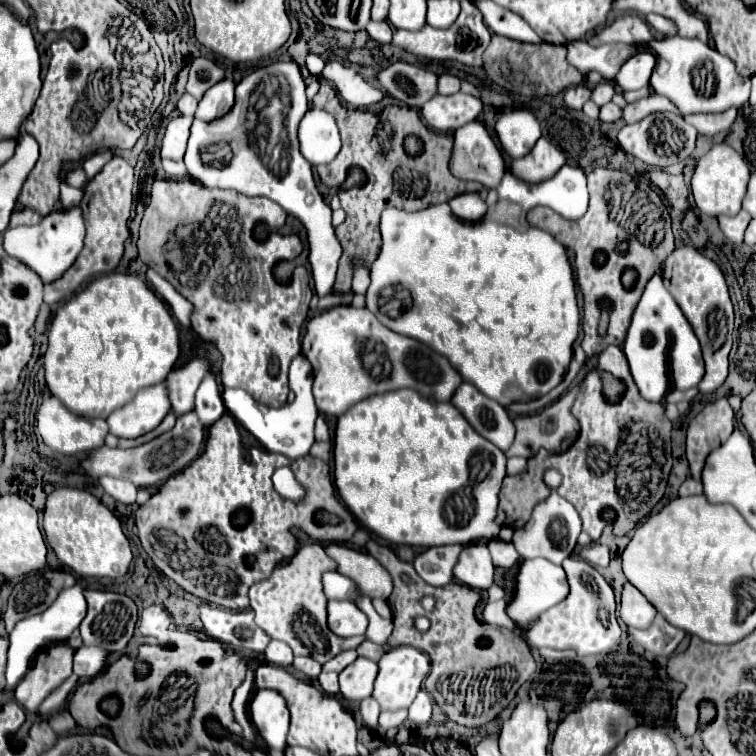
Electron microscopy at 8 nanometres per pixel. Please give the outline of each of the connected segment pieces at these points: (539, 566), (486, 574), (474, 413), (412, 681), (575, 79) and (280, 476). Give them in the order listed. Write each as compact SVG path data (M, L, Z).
M528 559L520 565L520 571L516 575L514 597L506 605L506 615L518 627L526 629L532 621L536 621L536 617L540 617L540 613L544 613L546 609L560 603L566 595L568 595L568 581L566 581L566 573L560 565L554 565L546 559Z
M466 545L454 567L454 577L472 589L488 589L494 581L494 565L488 547Z
M462 383L452 395L452 405L458 407L476 433L494 443L498 449L508 451L516 429L500 403L482 395L472 383Z
M396 647L388 653L384 653L384 657L378 661L378 677L376 677L376 685L374 685L374 699L380 703L380 707L384 711L394 711L394 709L402 709L402 707L410 707L416 693L422 687L422 681L428 677L430 673L430 659L426 653L414 649L414 647Z
M498 35L492 37L492 43L484 53L484 69L490 75L490 79L502 85L506 91L530 95L530 97L556 95L572 85L584 83L584 75L578 73L578 69L566 61L564 45L550 45L550 43L530 45L530 43L512 41Z
M288 466L277 469L272 476L272 481L275 491L286 499L299 501L306 494Z

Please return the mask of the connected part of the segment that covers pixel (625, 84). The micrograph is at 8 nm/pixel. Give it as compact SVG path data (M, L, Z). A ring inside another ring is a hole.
M640 51L632 55L626 65L620 67L620 71L614 77L614 83L620 91L632 91L632 89L642 89L648 87L652 69L654 69L656 57L650 51Z

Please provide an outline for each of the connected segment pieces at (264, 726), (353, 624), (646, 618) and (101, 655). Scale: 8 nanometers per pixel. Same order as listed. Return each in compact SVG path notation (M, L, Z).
M258 689L250 703L252 723L258 725L258 733L268 749L286 747L286 729L290 725L290 713L280 693L272 689Z
M328 601L328 627L340 637L364 635L368 617L352 601Z
M626 583L622 589L622 603L620 603L620 617L628 627L644 629L656 617L656 607L632 585Z
M80 647L74 653L74 673L78 677L96 677L104 663L106 663L108 651L100 647Z

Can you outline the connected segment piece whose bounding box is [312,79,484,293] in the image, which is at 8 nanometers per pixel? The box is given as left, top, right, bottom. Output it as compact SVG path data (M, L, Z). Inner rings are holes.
M326 79L320 81L320 91L314 95L312 105L320 105L324 111L332 113L336 117L336 123L342 135L342 151L338 153L338 157L328 165L316 167L320 181L326 183L328 187L338 187L346 179L346 173L350 167L360 167L366 173L366 183L362 187L338 191L342 209L346 211L346 221L336 227L336 237L344 249L338 265L336 283L334 283L336 293L350 291L352 271L354 271L352 259L362 259L364 265L370 269L374 259L378 257L380 245L382 245L378 225L380 225L380 213L386 205L396 205L398 209L404 209L404 211L420 211L436 203L446 203L460 193L474 193L474 191L480 193L484 189L480 183L460 181L450 175L448 161L452 155L454 137L450 133L434 133L432 129L428 129L420 121L420 115L416 109L390 105L380 113L380 117L370 111L348 109L338 101L334 87ZM378 123L380 123L380 141L376 135ZM406 135L414 135L424 143L420 155L412 157L404 151Z

